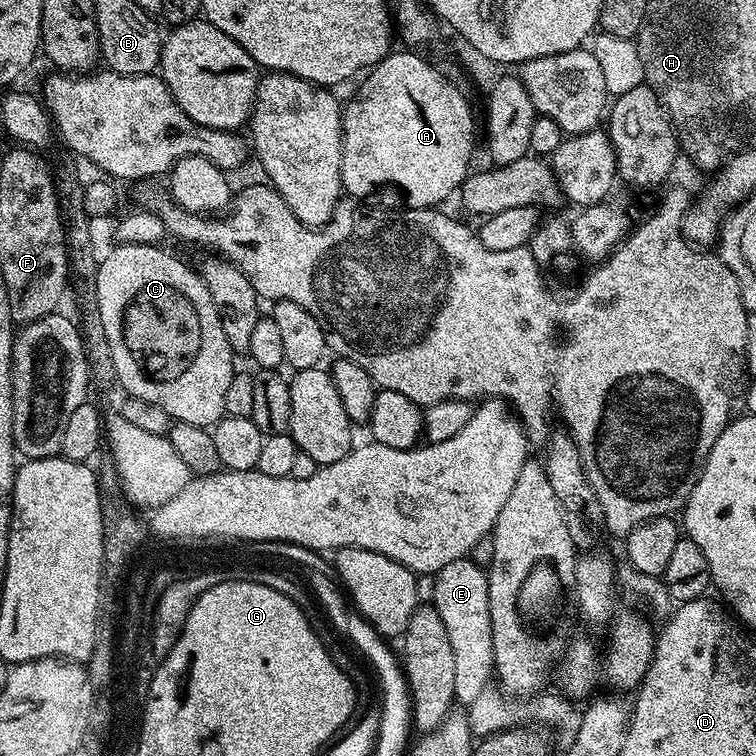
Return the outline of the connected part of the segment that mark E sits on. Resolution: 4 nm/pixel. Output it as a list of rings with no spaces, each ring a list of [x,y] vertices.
[[[464,557],[455,559],[435,575],[432,606],[439,612],[450,637],[450,646],[454,651],[454,690],[455,701],[462,706],[472,704],[479,694],[489,689],[490,678],[493,679],[495,664],[493,662],[493,626],[490,624],[488,577],[485,569],[473,559]]]

